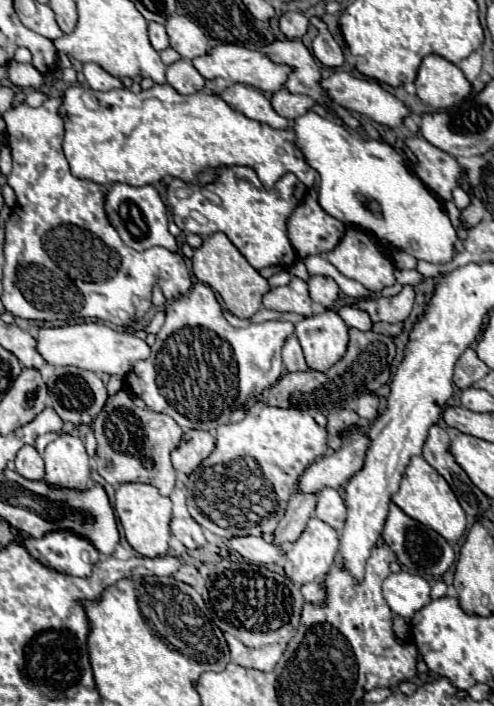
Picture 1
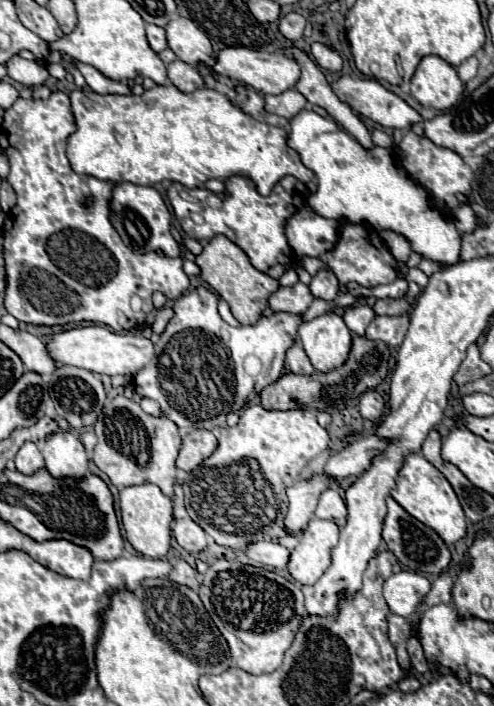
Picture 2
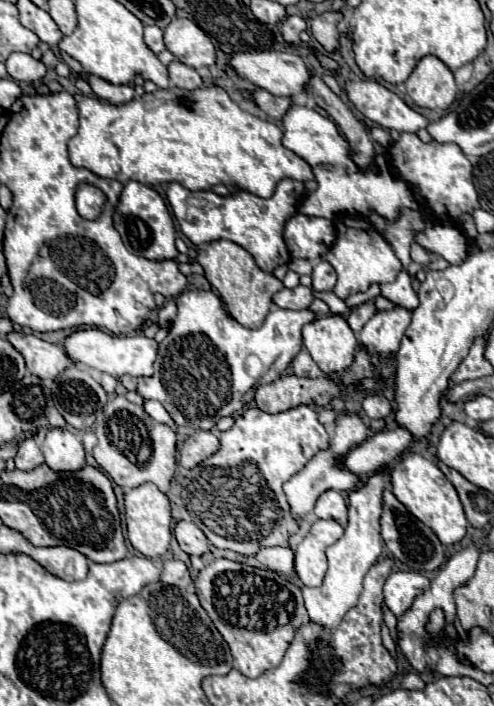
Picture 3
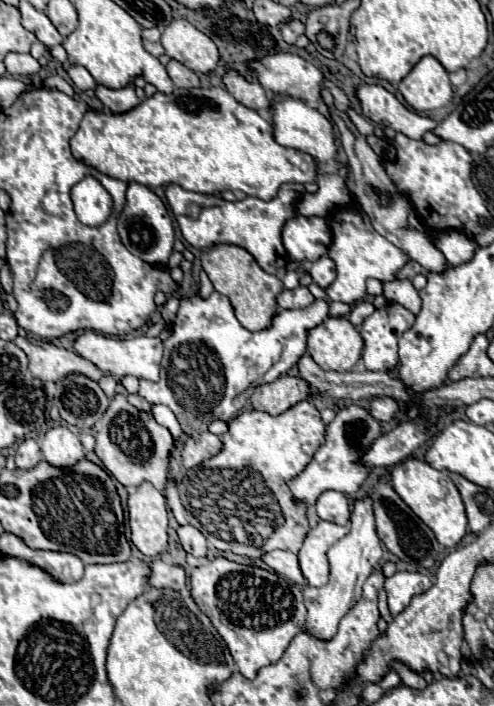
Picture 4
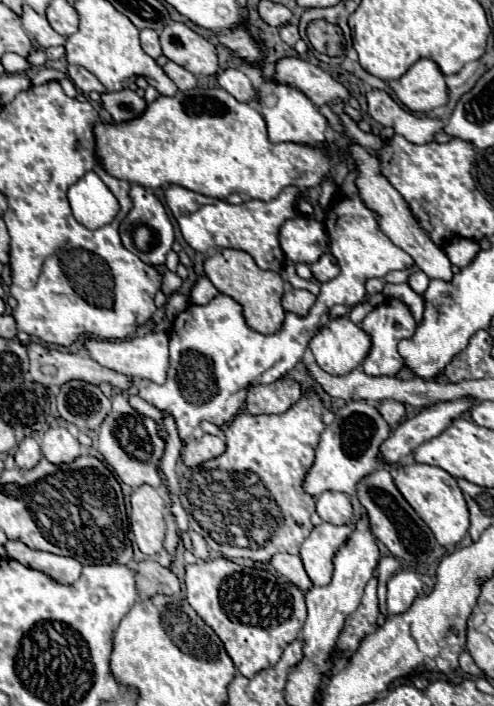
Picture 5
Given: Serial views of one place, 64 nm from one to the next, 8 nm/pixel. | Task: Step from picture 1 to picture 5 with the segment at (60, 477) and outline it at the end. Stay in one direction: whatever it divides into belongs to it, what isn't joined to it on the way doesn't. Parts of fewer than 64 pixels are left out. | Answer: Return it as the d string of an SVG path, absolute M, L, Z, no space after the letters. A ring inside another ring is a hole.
M52 426L42 438L42 454L52 464L70 464L82 456L82 446L64 426Z

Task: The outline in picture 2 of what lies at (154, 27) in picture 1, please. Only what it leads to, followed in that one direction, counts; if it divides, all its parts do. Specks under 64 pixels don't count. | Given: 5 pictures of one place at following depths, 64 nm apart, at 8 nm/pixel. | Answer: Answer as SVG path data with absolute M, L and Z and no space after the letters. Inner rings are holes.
M148 24L146 26L146 36L148 36L148 42L150 42L150 46L152 46L154 52L162 52L164 48L168 48L164 28L160 28L156 24Z

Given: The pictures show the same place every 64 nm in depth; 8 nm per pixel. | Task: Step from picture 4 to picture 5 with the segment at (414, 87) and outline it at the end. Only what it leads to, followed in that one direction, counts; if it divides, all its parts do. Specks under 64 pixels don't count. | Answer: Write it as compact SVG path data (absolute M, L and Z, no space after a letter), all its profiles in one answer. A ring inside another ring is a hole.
M430 58L418 60L402 78L390 82L390 86L412 112L430 112L448 102L446 78Z

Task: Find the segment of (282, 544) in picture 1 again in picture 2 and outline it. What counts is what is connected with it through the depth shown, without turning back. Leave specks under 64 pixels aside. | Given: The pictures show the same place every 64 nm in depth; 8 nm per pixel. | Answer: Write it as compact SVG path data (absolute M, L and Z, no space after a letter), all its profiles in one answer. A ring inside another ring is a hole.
M314 474L312 478L302 476L294 486L288 488L288 514L284 518L284 530L290 536L300 534L308 520L314 516L320 494L332 484L324 474Z

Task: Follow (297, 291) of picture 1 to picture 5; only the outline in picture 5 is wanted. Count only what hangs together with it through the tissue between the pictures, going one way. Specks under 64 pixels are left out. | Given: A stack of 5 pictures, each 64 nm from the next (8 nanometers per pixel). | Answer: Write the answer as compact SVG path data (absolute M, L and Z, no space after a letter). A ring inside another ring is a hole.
M288 288L282 296L282 308L286 312L294 312L294 314L308 314L310 306L314 304L316 296L310 294L308 290L298 290L298 288Z

